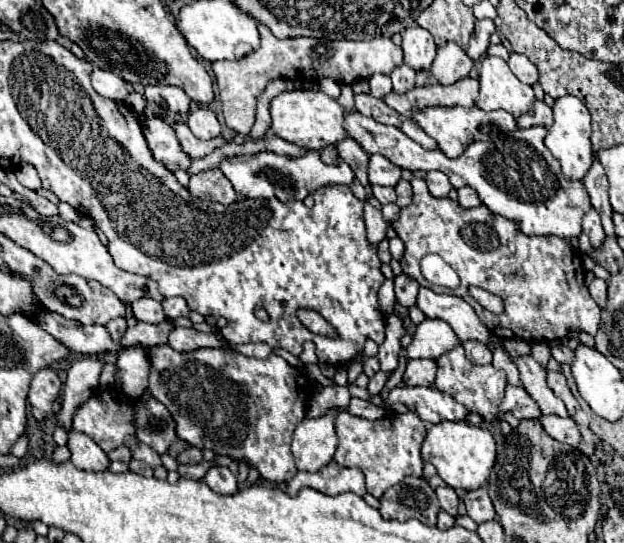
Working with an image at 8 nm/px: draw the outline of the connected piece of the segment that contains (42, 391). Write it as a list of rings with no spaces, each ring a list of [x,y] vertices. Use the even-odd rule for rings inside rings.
[[[43,368],[39,370],[33,380],[31,380],[31,390],[29,390],[29,404],[31,404],[31,412],[35,420],[47,420],[47,416],[51,414],[51,406],[55,402],[55,398],[61,392],[61,380],[57,376],[57,372],[53,372],[51,368]]]

